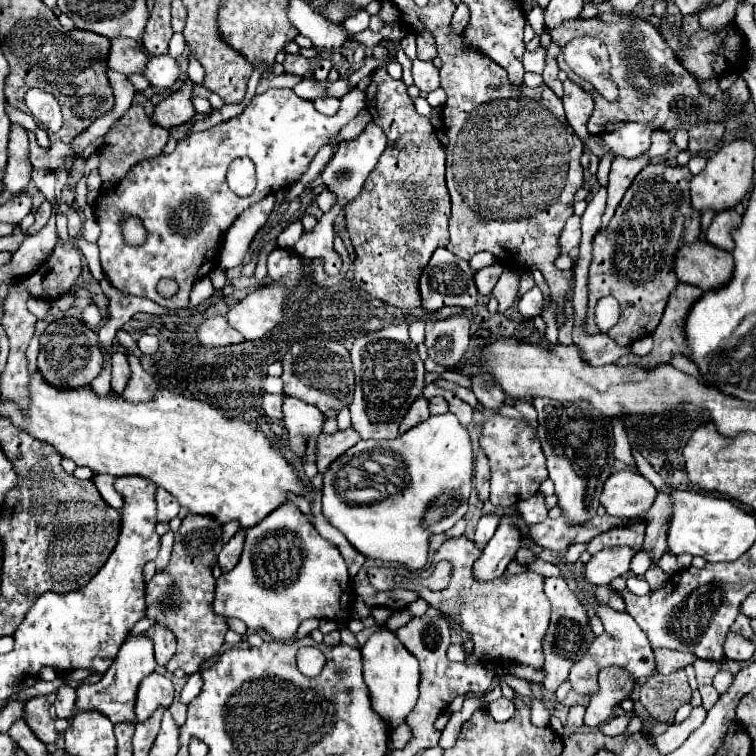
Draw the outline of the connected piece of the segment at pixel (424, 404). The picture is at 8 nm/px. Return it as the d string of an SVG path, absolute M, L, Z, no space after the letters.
M424 397L416 399L416 403L412 403L412 407L408 409L408 415L404 417L404 423L400 425L400 433L406 433L408 429L412 429L414 425L426 421L430 417L430 411L428 411L428 401Z

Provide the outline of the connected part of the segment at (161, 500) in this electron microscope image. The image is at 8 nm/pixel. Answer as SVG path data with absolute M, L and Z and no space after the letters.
M158 489L156 491L156 505L158 505L158 521L164 521L168 523L172 517L178 515L178 501L164 489Z

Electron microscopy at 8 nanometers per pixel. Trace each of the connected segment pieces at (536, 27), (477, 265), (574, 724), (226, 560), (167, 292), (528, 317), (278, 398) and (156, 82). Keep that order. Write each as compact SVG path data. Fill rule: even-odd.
M538 5L528 13L526 20L531 25L536 34L541 35L544 32L544 12L543 9L541 9Z
M476 253L474 257L472 257L472 261L470 261L470 265L478 271L478 269L484 269L484 267L490 267L490 265L494 265L496 263L496 259L492 257L492 255L488 255L488 253Z
M582 705L570 707L568 719L566 719L566 723L564 723L564 735L572 735L578 727L584 725L584 713L586 713L586 709L584 709Z
M238 531L222 549L220 557L218 557L218 563L222 567L222 573L226 571L232 571L236 567L236 563L240 561L240 555L242 555L242 547L244 547L244 537L246 537L246 531Z
M162 279L156 289L162 297L172 297L172 295L178 293L178 283L174 279Z
M532 287L526 295L522 295L518 299L518 313L522 315L522 321L532 321L534 317L538 317L542 311L542 303L544 297L538 287Z
M264 395L262 397L262 409L270 419L280 421L282 419L282 399L284 395Z
M170 55L150 57L148 59L148 71L144 73L144 77L150 81L152 87L156 87L156 89L168 89L168 87L172 87L178 81L178 77L180 77L180 65Z

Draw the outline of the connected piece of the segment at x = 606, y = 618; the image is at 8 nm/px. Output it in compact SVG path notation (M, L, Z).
M572 573L572 577L578 581L578 587L580 587L580 591L584 593L584 605L586 605L586 607L592 607L594 613L600 617L602 625L604 625L604 633L602 633L600 637L596 637L596 639L590 643L588 651L582 655L582 659L578 659L578 661L574 663L574 667L572 667L572 671L570 671L572 689L578 691L580 695L588 695L588 697L594 695L594 693L596 693L596 687L598 687L598 683L596 683L598 671L600 671L602 667L610 667L610 665L620 665L620 667L624 667L624 669L632 675L632 679L638 679L638 681L650 677L650 675L654 673L654 669L656 669L654 653L650 651L650 643L648 643L646 635L640 631L638 623L630 617L628 611L616 611L616 609L612 609L612 607L600 603L590 591L584 589L584 585L580 583L578 573Z

